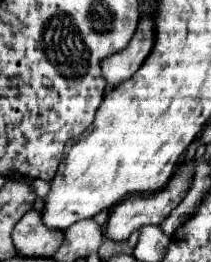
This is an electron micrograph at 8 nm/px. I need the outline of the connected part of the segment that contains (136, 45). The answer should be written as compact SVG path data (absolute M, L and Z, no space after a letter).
M141 19L131 43L123 51L109 55L107 59L101 61L103 79L107 81L107 85L115 87L129 79L141 67L151 47L153 47L153 21Z

